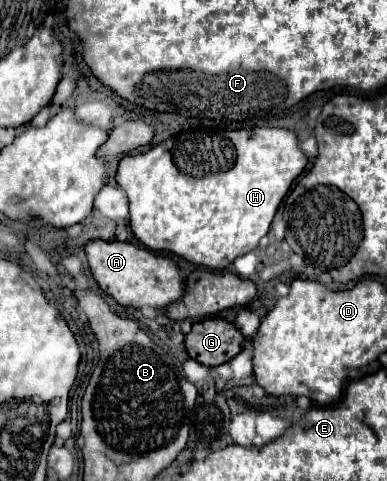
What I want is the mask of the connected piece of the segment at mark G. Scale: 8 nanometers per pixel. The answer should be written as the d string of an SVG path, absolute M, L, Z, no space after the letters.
M204 318L184 336L186 352L204 366L220 366L240 352L242 334L222 318Z

